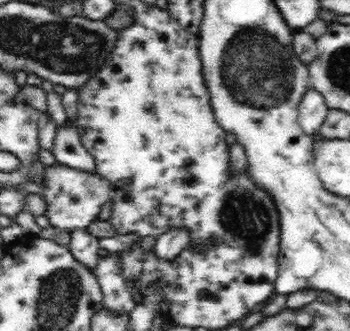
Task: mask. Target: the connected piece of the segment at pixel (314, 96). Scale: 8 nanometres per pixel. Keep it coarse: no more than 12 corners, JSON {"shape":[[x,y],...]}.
{"shape":[[309,87],[299,103],[299,125],[319,135],[329,112],[324,97]]}

